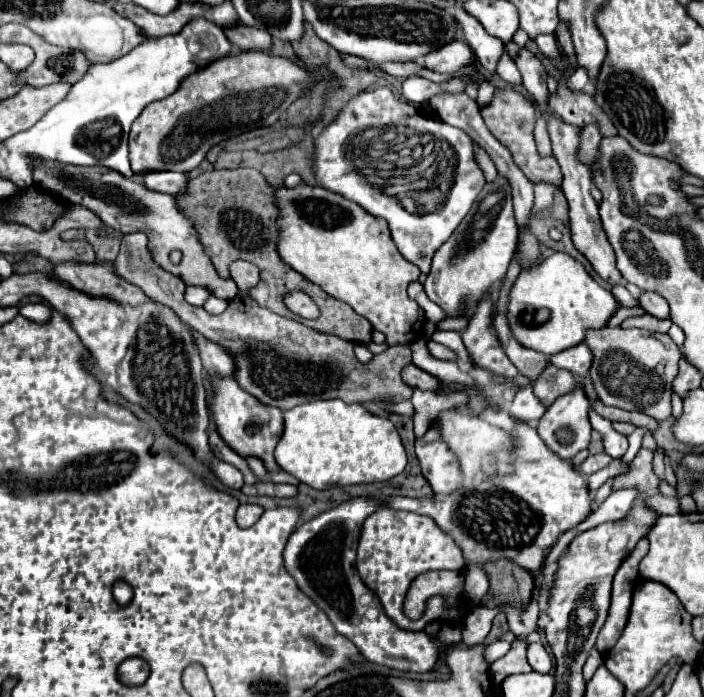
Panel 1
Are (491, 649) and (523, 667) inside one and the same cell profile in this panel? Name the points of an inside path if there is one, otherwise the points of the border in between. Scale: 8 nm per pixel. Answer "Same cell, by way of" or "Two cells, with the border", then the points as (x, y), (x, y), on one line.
Two cells, with the border (490, 664), (494, 663), (496, 660), (498, 660), (498, 658), (502, 658), (502, 656), (505, 656), (511, 650), (511, 644)

